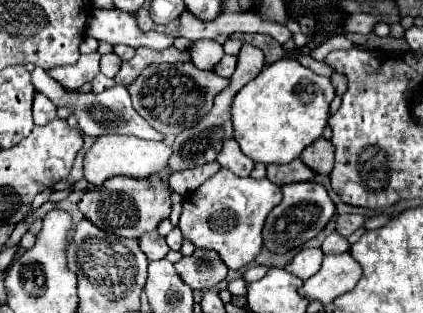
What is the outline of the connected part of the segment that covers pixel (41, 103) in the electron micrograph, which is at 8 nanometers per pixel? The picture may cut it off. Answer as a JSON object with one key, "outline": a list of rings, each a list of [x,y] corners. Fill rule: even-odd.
{"outline":[[[37,93],[35,101],[33,101],[33,119],[35,119],[35,125],[49,123],[49,119],[55,119],[55,113],[57,113],[57,107],[45,95]]]}

